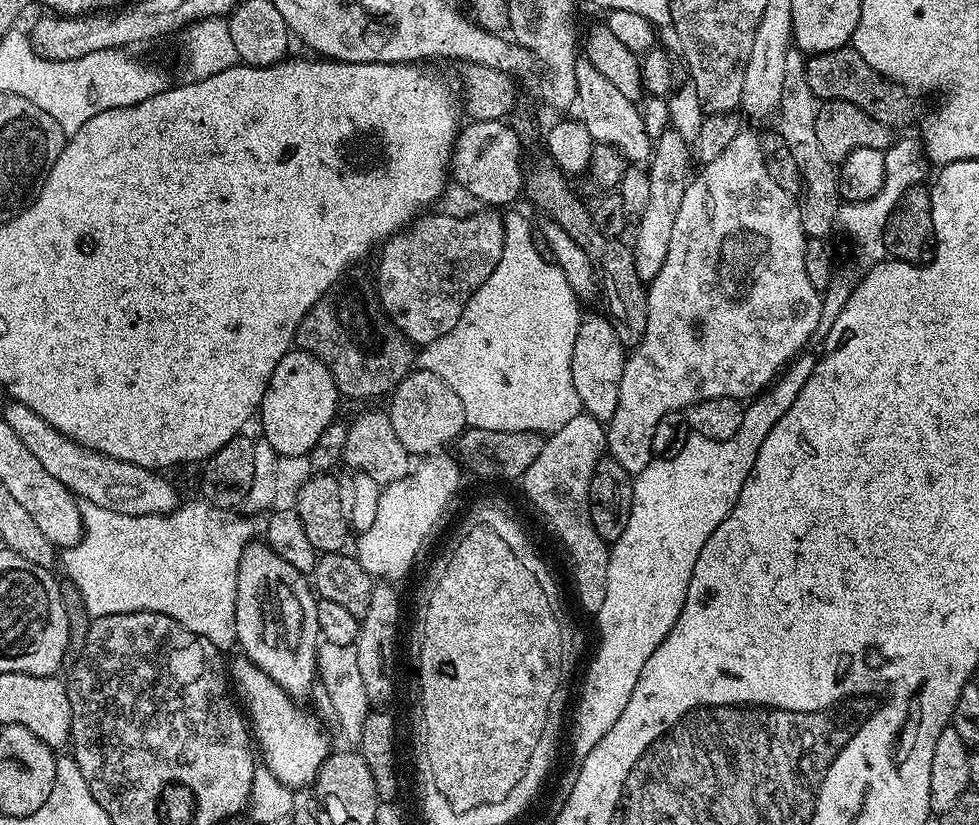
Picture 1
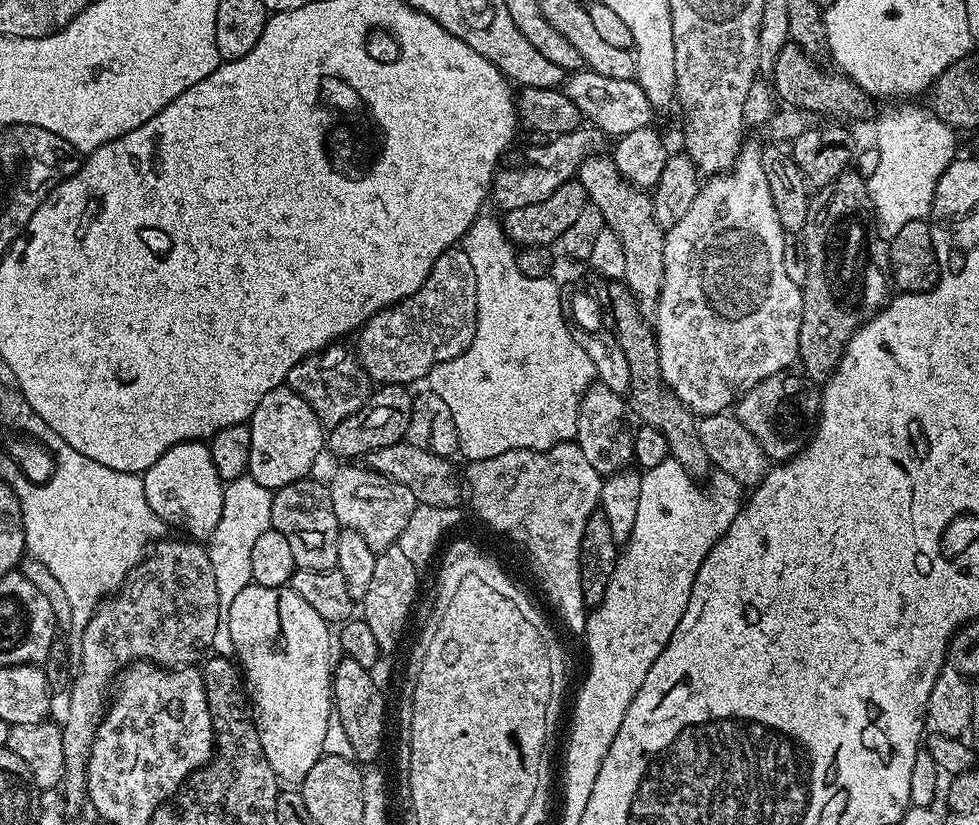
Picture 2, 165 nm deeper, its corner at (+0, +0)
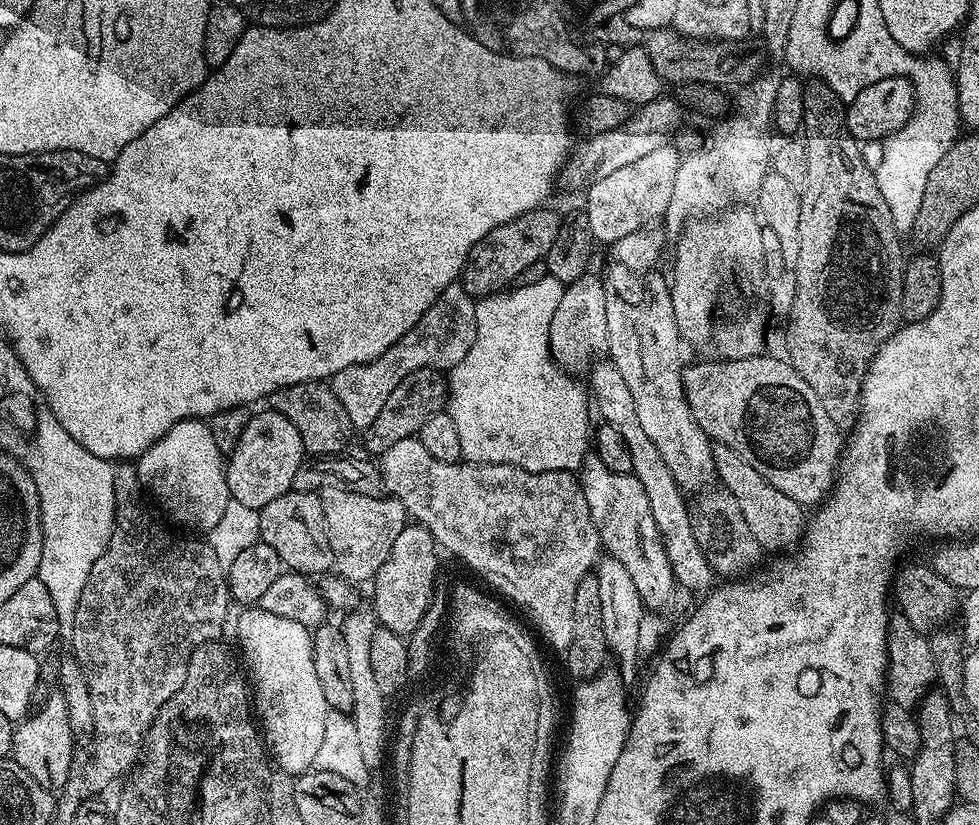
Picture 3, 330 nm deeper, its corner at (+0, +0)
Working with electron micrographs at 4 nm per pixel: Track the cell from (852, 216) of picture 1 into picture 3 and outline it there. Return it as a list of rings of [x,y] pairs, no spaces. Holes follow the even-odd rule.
[[[914,114],[906,122],[906,126],[887,137],[882,144],[884,149],[880,152],[880,161],[875,161],[874,164],[878,190],[882,190],[882,198],[886,198],[886,206],[890,206],[890,218],[894,218],[896,231],[901,234],[911,233],[914,218],[918,218],[918,210],[922,207],[922,193],[926,190],[926,181],[930,178],[930,173],[934,170],[935,164],[942,159],[942,154],[950,150],[950,146],[962,132],[960,118],[928,115],[932,116]]]

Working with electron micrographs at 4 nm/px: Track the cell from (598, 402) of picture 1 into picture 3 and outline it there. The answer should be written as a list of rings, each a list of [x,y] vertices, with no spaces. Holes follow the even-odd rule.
[[[594,454],[585,456],[578,479],[581,490],[586,494],[586,506],[590,506],[590,518],[600,535],[603,551],[626,566],[630,578],[634,578],[634,586],[638,586],[645,609],[664,610],[660,608],[667,606],[672,588],[677,587],[677,580],[672,575],[663,538],[655,526],[650,501],[642,483],[632,472],[614,474],[614,470],[609,470],[602,458]]]

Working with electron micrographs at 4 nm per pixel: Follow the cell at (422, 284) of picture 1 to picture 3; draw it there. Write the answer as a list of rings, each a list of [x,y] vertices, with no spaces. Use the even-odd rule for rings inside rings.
[[[457,282],[446,286],[442,294],[418,318],[418,322],[386,354],[374,358],[368,364],[355,364],[338,375],[331,377],[332,393],[338,398],[342,410],[348,416],[349,425],[356,430],[367,430],[378,418],[382,406],[386,406],[386,398],[410,374],[419,368],[439,368],[451,370],[466,354],[470,354],[470,346],[474,346],[476,337],[476,300],[464,289],[463,283]]]

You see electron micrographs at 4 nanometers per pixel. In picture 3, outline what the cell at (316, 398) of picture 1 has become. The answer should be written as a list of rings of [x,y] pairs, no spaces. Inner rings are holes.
[[[257,411],[252,415],[246,430],[242,430],[242,438],[238,438],[238,446],[234,446],[234,450],[226,460],[229,497],[257,510],[264,508],[266,502],[274,502],[274,498],[293,491],[296,476],[306,464],[302,434],[298,434],[294,422],[290,422],[290,418],[286,418],[280,412],[263,411],[260,413]]]

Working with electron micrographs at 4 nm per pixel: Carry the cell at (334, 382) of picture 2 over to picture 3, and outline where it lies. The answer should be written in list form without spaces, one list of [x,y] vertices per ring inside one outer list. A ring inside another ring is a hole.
[[[311,380],[305,384],[295,384],[289,388],[278,390],[266,397],[266,404],[273,412],[280,412],[298,429],[302,434],[304,451],[312,458],[332,458],[348,444],[348,439],[354,435],[353,429],[349,427],[348,416],[342,410],[338,398],[332,393],[327,383],[319,380]]]

